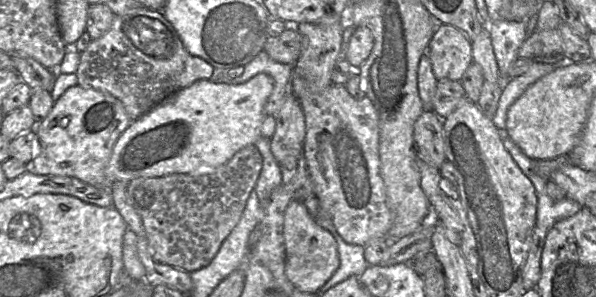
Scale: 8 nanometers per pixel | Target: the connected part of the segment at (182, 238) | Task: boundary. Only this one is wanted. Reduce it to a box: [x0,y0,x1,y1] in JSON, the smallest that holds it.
[126,144,262,273]

